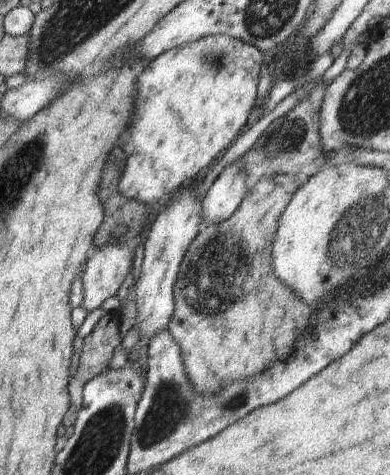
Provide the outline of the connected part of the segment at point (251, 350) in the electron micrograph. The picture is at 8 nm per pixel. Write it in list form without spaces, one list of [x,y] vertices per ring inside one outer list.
[[[277,174],[261,178],[260,181],[246,193],[237,211],[235,211],[233,215],[230,215],[229,219],[221,223],[203,223],[200,225],[198,234],[190,243],[189,249],[185,252],[185,257],[181,260],[173,290],[175,302],[174,312],[169,320],[167,329],[179,344],[185,371],[192,383],[194,392],[198,394],[204,394],[205,392],[212,394],[227,384],[236,382],[237,380],[244,380],[261,373],[274,361],[286,360],[286,357],[292,352],[292,345],[297,339],[297,335],[309,325],[312,309],[300,298],[300,295],[297,295],[290,287],[285,286],[279,278],[276,278],[272,268],[272,243],[275,239],[278,223],[285,208],[289,205],[293,194],[298,190],[298,187],[299,184],[295,182],[295,176],[291,174]]]

